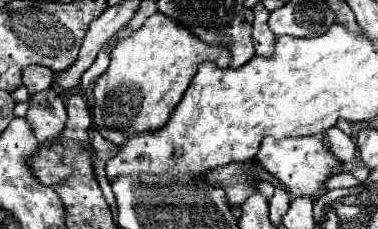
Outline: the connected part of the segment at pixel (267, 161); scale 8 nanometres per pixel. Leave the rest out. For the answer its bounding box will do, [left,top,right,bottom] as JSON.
[257,136,339,198]

